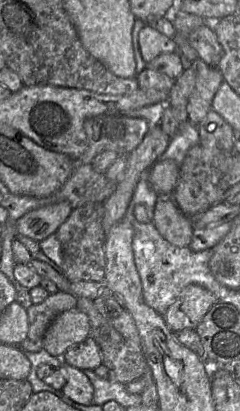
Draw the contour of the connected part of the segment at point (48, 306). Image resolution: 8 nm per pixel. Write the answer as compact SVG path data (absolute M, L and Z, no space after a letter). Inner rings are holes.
M58 291L50 294L43 302L31 304L27 310L28 333L20 348L28 352L38 352L43 348L44 334L60 313L77 307L77 297L72 293Z

